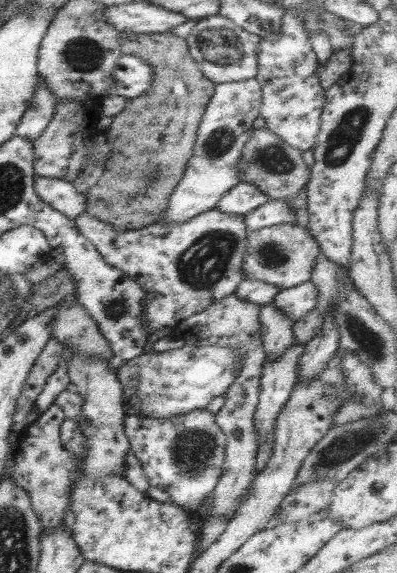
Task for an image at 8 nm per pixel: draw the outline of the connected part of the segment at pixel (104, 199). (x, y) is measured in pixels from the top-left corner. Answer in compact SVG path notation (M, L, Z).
M121 32L121 54L141 58L151 66L151 89L143 95L128 99L125 109L113 118L113 123L104 131L106 143L113 146L110 157L104 166L104 173L99 182L86 195L86 211L101 222L106 222L114 231L125 231L154 225L160 220L160 214L168 207L169 196L178 186L193 154L201 118L215 93L215 83L209 81L188 50L184 38L170 32L167 34L139 34L137 32Z

